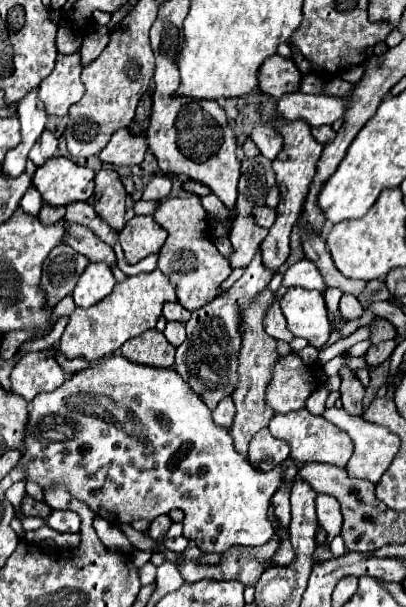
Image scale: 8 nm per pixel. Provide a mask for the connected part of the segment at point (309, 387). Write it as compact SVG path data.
M296 352L278 356L272 366L272 380L266 386L266 402L276 414L302 410L308 396L320 388L318 364L304 364Z

